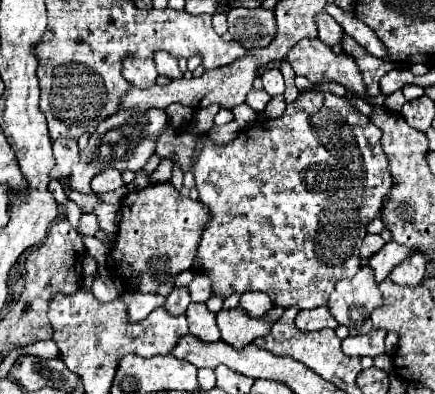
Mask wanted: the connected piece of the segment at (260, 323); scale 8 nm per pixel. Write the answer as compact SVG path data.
M241 307L221 309L217 313L217 327L221 331L221 341L241 349L241 345L249 345L253 339L269 333L271 323L277 321L283 313L285 313L285 309L273 307L267 315L253 319Z

